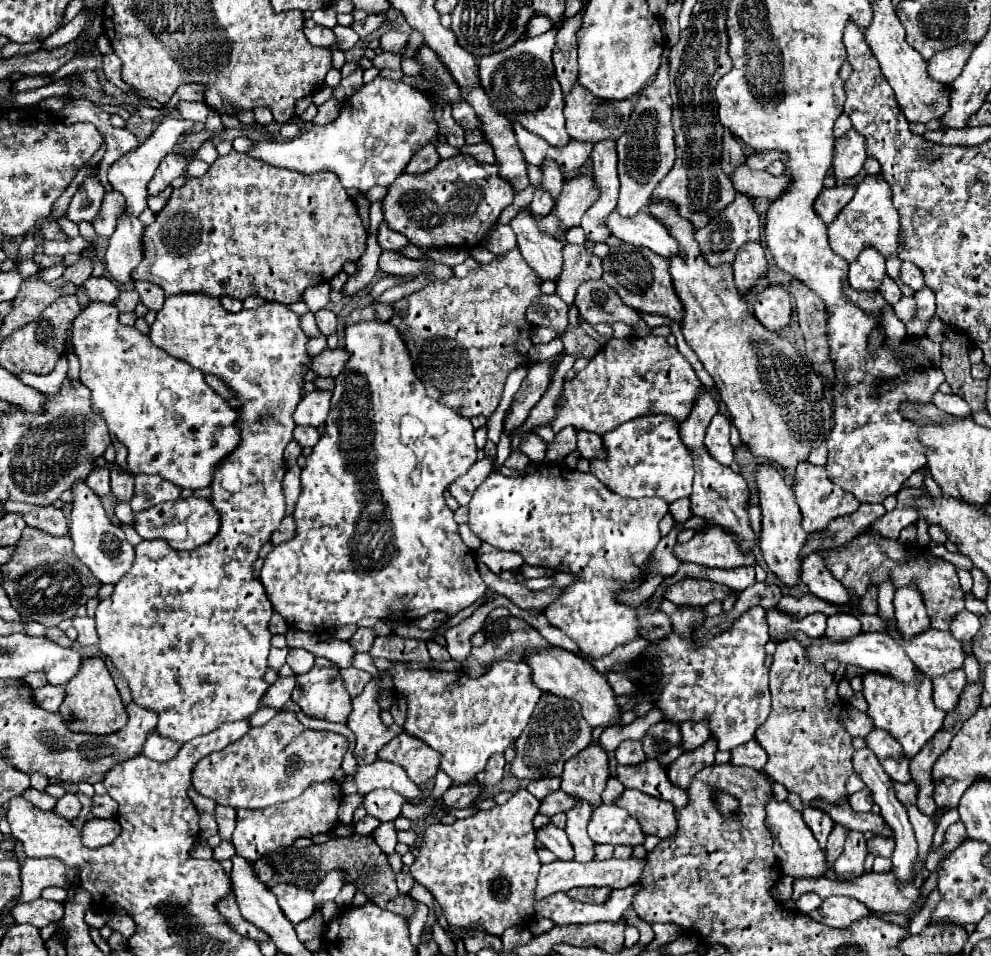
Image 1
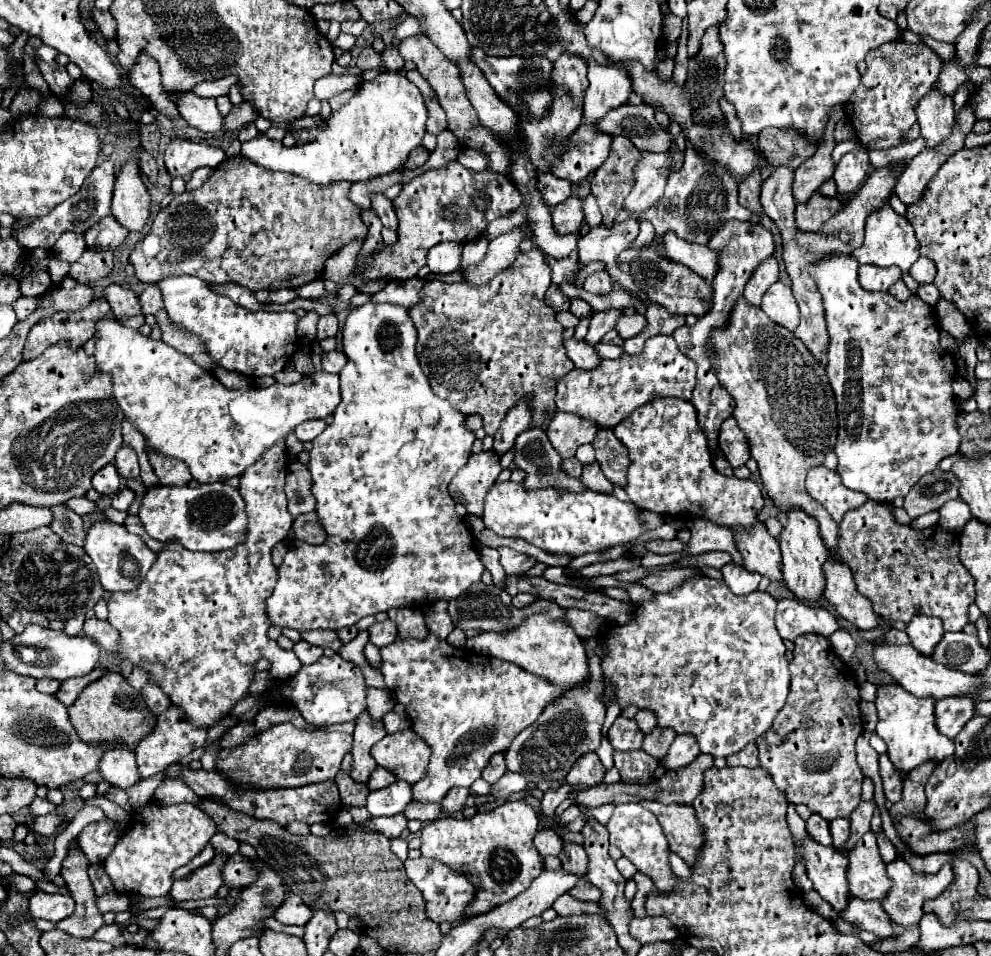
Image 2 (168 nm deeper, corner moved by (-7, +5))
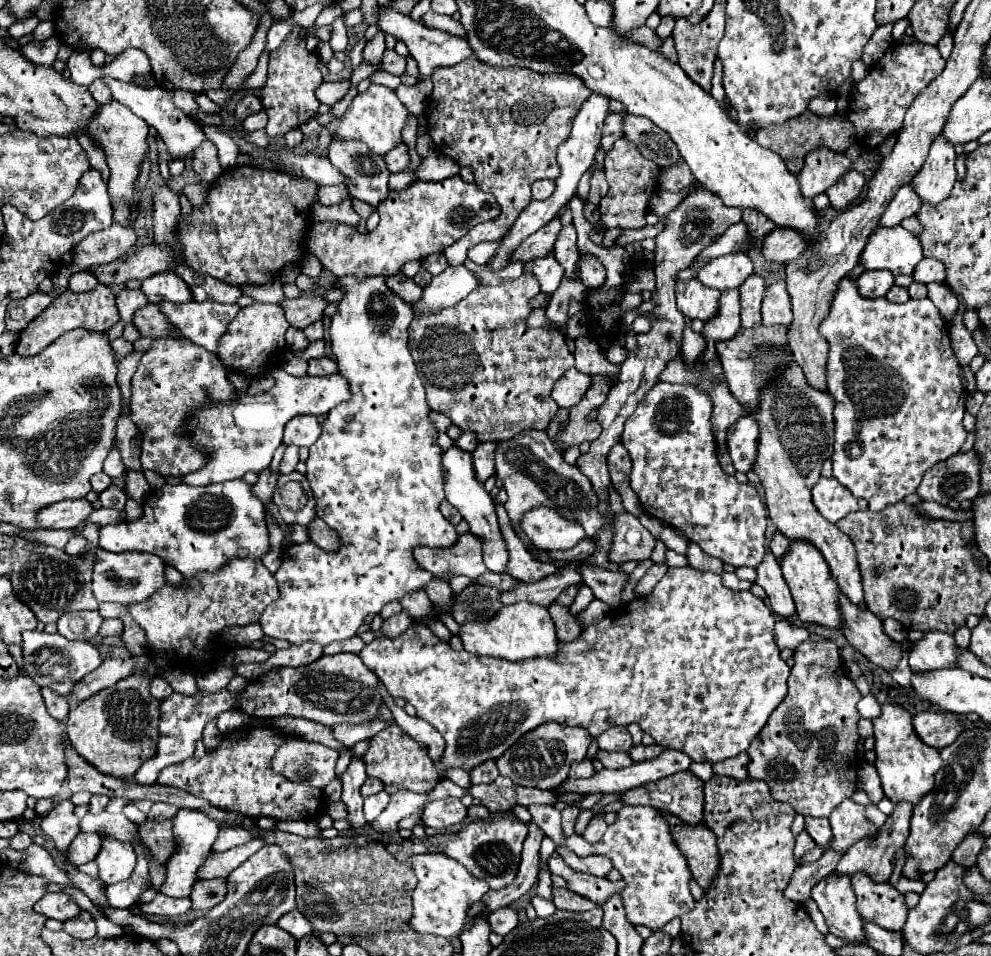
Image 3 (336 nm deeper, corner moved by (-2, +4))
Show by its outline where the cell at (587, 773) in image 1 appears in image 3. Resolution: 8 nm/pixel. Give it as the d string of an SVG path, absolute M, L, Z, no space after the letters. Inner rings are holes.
M583 759L579 763L571 763L571 771L569 771L571 779L587 779L587 777L591 777L591 773L595 773L595 769L589 759Z

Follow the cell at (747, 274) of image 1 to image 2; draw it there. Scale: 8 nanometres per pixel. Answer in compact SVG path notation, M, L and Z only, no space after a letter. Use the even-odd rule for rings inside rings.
M774 256L766 258L752 274L752 278L748 280L746 284L746 290L744 290L744 298L748 304L752 306L760 306L760 300L762 296L766 294L766 290L778 280L778 262Z

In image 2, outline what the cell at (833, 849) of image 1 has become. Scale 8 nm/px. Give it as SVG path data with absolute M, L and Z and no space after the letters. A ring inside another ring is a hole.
M844 818L830 820L830 834L832 834L832 846L840 848L850 836L850 822Z

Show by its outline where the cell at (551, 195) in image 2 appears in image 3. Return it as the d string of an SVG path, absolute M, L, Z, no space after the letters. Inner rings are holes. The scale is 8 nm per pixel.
M535 181L531 189L533 189L533 199L547 199L555 191L555 183L553 181Z

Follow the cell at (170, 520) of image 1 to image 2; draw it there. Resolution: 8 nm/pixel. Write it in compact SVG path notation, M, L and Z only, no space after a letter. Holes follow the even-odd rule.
M216 482L216 484L200 484L196 488L192 486L184 486L184 488L178 488L178 486L156 486L156 488L150 488L142 500L142 508L138 512L140 520L142 520L142 526L146 528L148 536L152 536L154 540L160 540L160 542L180 542L186 550L200 550L200 552L222 552L222 550L228 550L232 546L238 546L240 542L244 542L244 534L248 532L248 518L244 514L244 500L238 492L236 486L230 486L230 484L224 484L224 482Z

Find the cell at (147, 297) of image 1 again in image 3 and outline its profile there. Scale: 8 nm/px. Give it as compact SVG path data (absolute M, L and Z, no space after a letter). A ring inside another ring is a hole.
M177 327L171 329L171 335L153 339L131 381L131 421L141 431L143 469L151 469L163 477L183 477L197 471L205 463L205 457L191 443L177 437L183 421L197 405L231 401L235 397L235 387L227 381L227 369L215 353L181 335Z

